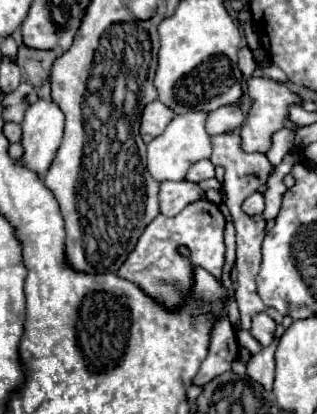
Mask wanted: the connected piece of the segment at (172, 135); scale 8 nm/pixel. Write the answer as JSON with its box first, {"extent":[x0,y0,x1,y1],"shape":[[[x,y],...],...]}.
{"extent":[148,113,212,183],"shape":[[[186,113],[184,117],[174,117],[166,127],[166,131],[148,143],[148,171],[158,183],[166,179],[184,181],[192,163],[208,159],[212,155],[210,135],[206,133],[204,125],[206,125],[206,113]]]}

